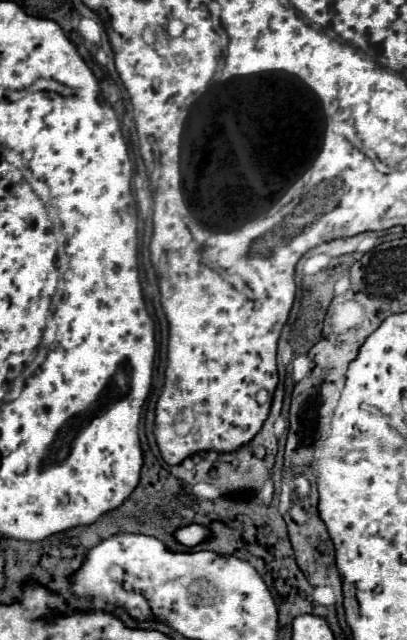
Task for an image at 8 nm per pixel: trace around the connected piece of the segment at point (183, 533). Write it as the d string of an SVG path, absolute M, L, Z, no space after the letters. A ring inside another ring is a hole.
M191 524L191 526L185 526L185 528L179 528L175 532L175 538L185 544L185 546L197 546L201 544L203 540L209 538L209 530L205 526L199 526L199 524Z

